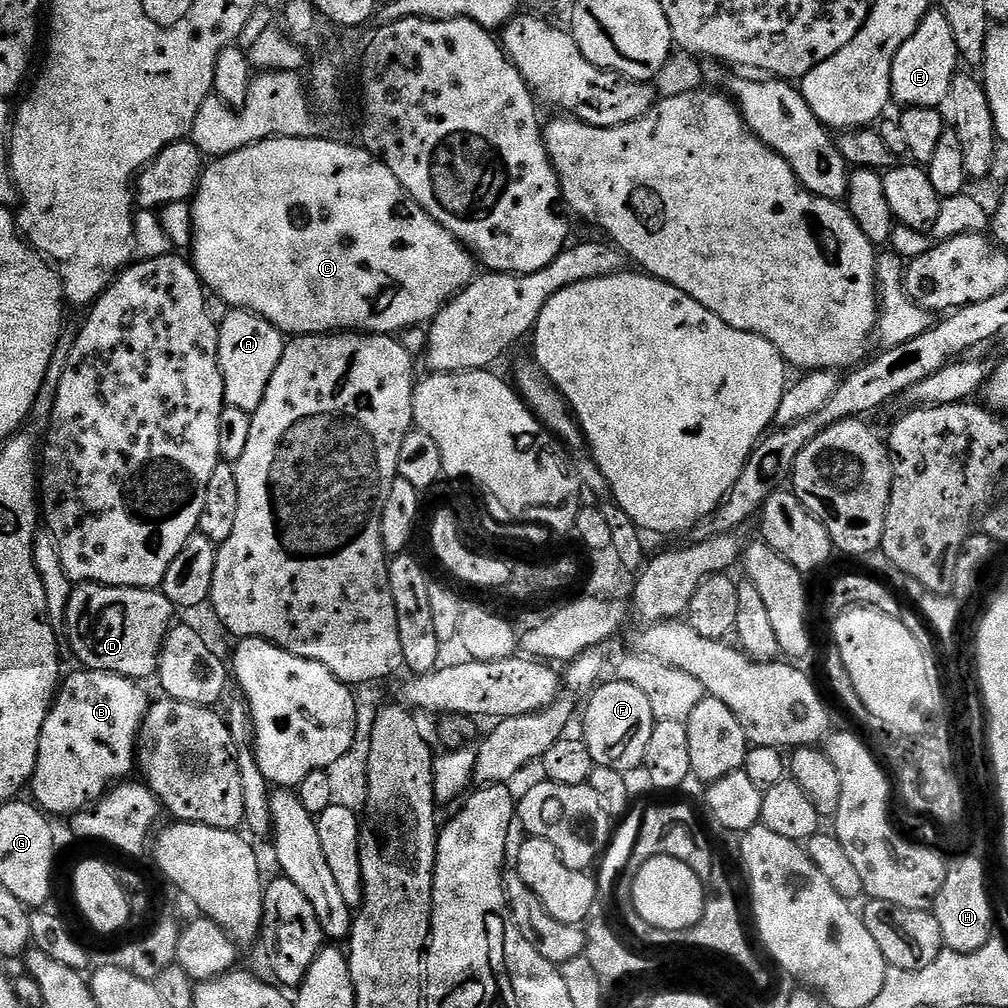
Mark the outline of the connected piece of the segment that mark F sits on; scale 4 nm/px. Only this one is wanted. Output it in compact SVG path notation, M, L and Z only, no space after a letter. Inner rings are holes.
M612 678L609 684L601 683L586 701L588 705L584 708L582 739L590 750L593 765L632 774L635 768L639 769L644 763L646 746L657 721L646 694L642 694L638 686L630 686L630 682Z

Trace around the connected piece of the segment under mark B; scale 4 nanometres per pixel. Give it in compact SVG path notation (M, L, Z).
M79 670L80 672L72 672L63 677L62 683L52 701L52 707L48 710L48 717L42 726L42 734L38 742L38 758L34 766L34 774L30 781L30 792L32 788L31 799L45 813L51 814L53 817L65 816L71 817L77 812L84 811L85 808L96 803L109 788L113 787L114 782L123 781L125 778L131 777L132 767L135 769L138 764L138 741L140 738L140 728L144 725L144 716L148 713L150 707L150 699L143 692L141 685L137 681L131 680L129 676L119 676L117 672L94 672L91 670Z

